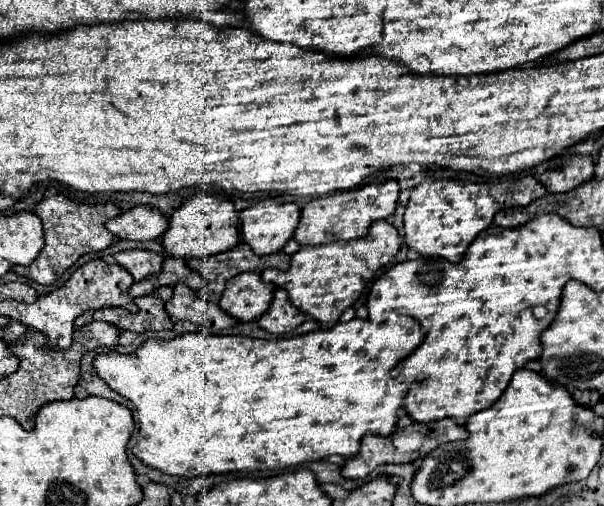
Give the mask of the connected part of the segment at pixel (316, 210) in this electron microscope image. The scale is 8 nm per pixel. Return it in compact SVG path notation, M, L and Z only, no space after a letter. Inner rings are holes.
M389 180L379 186L369 184L357 190L347 190L333 196L311 200L301 210L301 220L295 230L295 240L301 246L315 246L315 244L329 244L337 240L363 238L369 232L369 224L373 224L375 220L385 220L395 212L397 198L399 198L399 184L395 180Z

